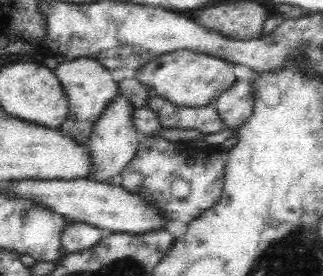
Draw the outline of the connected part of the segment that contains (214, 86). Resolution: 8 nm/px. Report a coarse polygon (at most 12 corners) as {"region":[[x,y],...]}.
{"region":[[192,50],[151,59],[135,78],[150,96],[215,104],[234,63]]}

